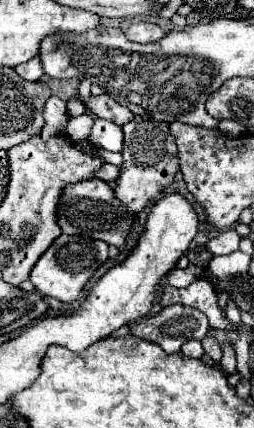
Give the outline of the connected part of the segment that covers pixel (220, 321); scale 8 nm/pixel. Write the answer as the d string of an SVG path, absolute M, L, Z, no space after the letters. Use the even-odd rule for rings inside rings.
M198 277L184 289L164 285L162 295L160 295L160 305L168 307L174 303L188 305L188 307L202 311L208 317L212 329L222 329L222 331L234 331L236 329L236 325L220 309L216 287L208 277Z

